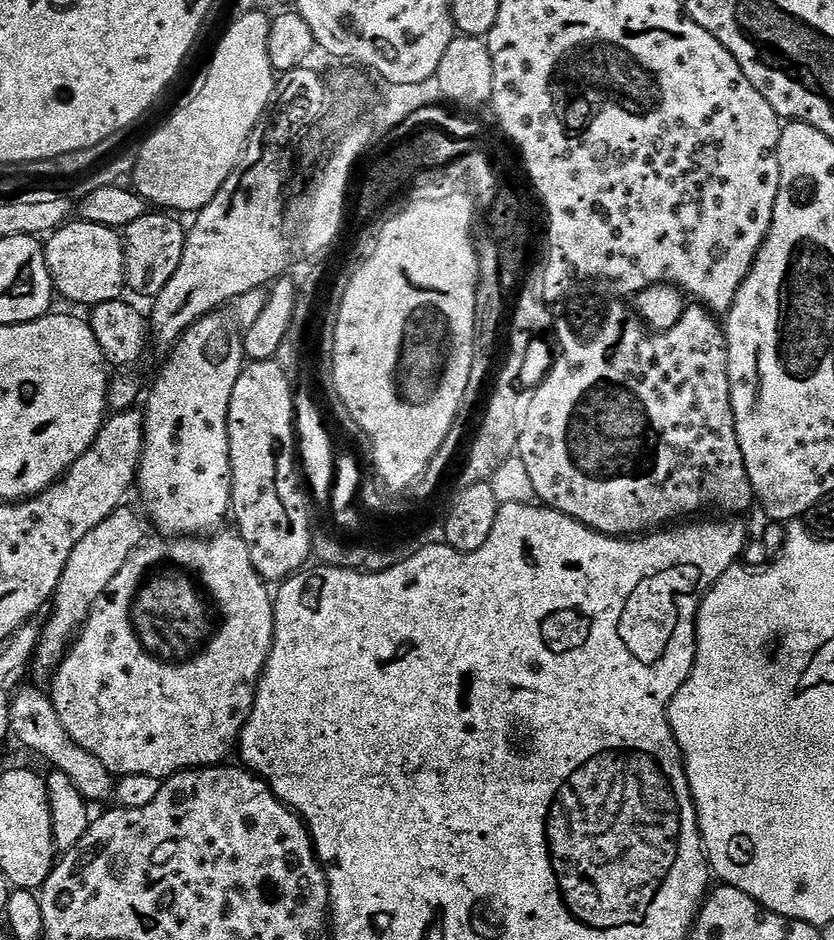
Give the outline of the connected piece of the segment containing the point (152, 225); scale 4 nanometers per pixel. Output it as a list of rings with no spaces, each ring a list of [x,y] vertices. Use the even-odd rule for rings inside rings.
[[[152,210],[140,218],[130,222],[122,229],[124,241],[124,279],[127,287],[132,288],[140,296],[155,298],[159,292],[166,290],[166,284],[178,271],[182,263],[182,254],[188,237],[185,225],[180,225],[177,217],[165,214],[160,210]]]

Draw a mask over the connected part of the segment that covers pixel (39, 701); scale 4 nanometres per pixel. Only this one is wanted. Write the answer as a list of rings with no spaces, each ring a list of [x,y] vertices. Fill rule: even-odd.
[[[21,687],[12,697],[11,735],[15,739],[17,736],[34,755],[49,760],[55,771],[66,774],[66,778],[70,778],[70,782],[74,782],[78,794],[82,794],[85,800],[89,802],[111,801],[116,791],[117,777],[113,776],[110,770],[106,770],[106,766],[102,766],[102,762],[97,758],[95,752],[78,746],[78,742],[74,742],[74,738],[70,738],[66,726],[62,726],[62,718],[58,718],[58,710],[52,703],[51,695],[47,691],[39,692],[36,688],[28,687]]]

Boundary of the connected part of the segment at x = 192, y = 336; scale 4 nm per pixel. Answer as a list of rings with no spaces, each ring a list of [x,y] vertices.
[[[217,310],[210,316],[204,316],[194,326],[180,337],[178,343],[171,349],[172,357],[168,365],[160,372],[160,377],[152,384],[152,393],[148,396],[148,405],[142,408],[144,413],[144,453],[140,459],[140,471],[138,473],[138,492],[144,499],[142,505],[151,527],[156,528],[164,538],[204,538],[215,533],[221,527],[220,524],[230,516],[232,506],[232,463],[230,462],[230,438],[228,437],[228,411],[230,410],[230,394],[234,394],[234,382],[242,374],[246,357],[244,354],[244,338],[241,329],[231,315],[223,316],[223,311]]]

